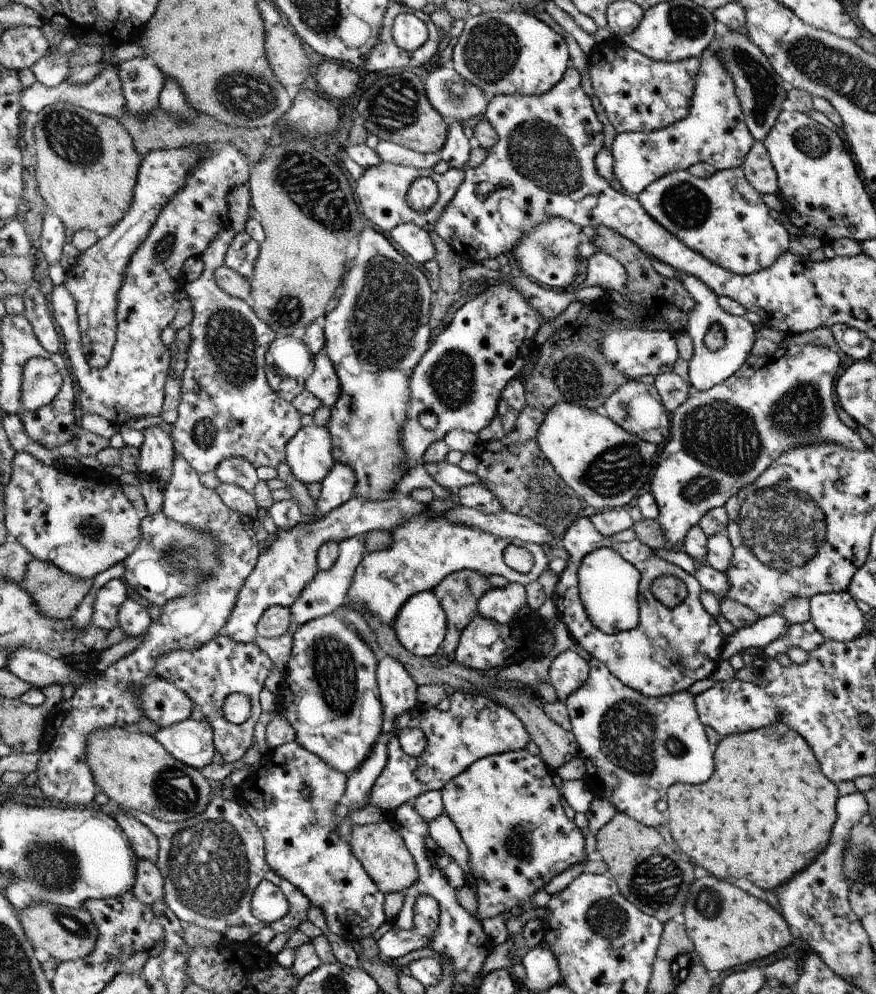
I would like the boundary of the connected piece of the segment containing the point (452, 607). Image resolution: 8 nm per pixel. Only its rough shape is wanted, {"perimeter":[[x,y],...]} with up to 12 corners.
{"perimeter":[[453,572],[433,588],[447,613],[440,650],[454,660],[463,630],[478,614],[486,577]]}

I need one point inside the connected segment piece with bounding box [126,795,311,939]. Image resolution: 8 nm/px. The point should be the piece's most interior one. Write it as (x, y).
(212, 863)

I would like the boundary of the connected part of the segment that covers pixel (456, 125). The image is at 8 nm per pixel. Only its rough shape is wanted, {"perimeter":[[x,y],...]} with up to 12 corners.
{"perimeter":[[451,122],[439,158],[450,169],[468,168],[470,143],[464,122]]}

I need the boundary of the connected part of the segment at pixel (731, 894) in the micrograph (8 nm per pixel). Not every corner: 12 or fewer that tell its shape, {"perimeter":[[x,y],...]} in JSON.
{"perimeter":[[696,879],[684,926],[718,974],[792,944],[786,919]]}

